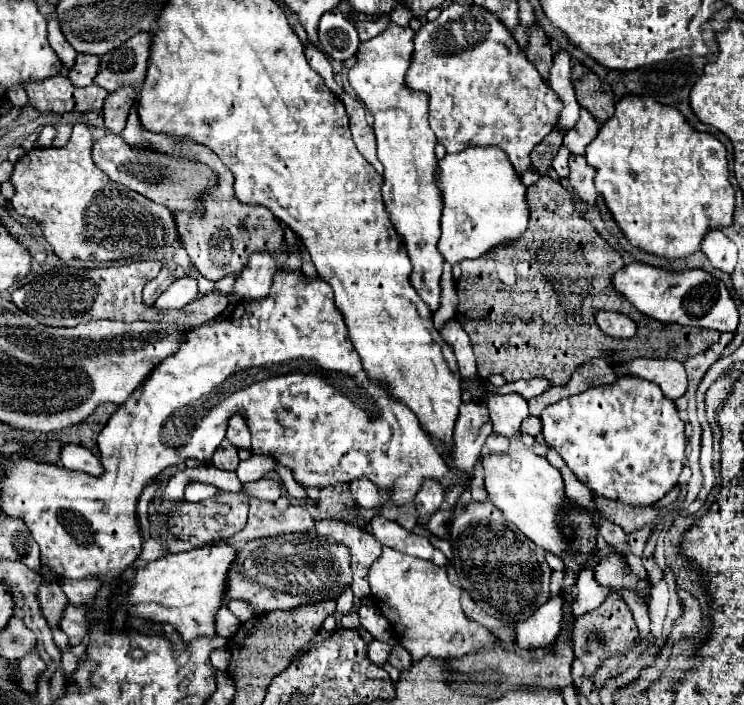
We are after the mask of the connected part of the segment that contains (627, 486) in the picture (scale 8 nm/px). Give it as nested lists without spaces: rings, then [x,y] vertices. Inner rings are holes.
[[[624,376],[608,386],[562,398],[542,412],[542,436],[594,494],[630,506],[652,506],[676,484],[684,466],[684,420],[674,400],[642,378]]]

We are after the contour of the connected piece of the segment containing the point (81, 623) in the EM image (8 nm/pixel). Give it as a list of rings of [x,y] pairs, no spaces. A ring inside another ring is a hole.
[[[66,604],[66,612],[62,616],[60,626],[70,638],[72,636],[82,638],[86,634],[86,618],[84,618],[84,614],[86,614],[86,608],[74,608],[74,606]]]

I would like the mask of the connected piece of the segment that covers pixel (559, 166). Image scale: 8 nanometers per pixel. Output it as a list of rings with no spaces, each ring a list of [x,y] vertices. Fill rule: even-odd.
[[[562,146],[558,148],[558,152],[554,156],[552,166],[554,166],[554,170],[558,172],[560,178],[566,178],[568,176],[568,156],[570,156],[570,152],[566,148],[562,148]]]

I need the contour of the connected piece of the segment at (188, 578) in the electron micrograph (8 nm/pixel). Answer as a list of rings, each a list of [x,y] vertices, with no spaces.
[[[202,546],[192,548],[190,552],[164,554],[162,558],[146,564],[136,572],[136,580],[132,580],[130,588],[124,592],[122,604],[128,606],[130,614],[154,620],[154,622],[170,622],[184,640],[192,640],[196,636],[212,636],[215,634],[216,614],[222,608],[224,588],[228,588],[228,572],[232,560],[236,560],[238,548],[232,546]]]

